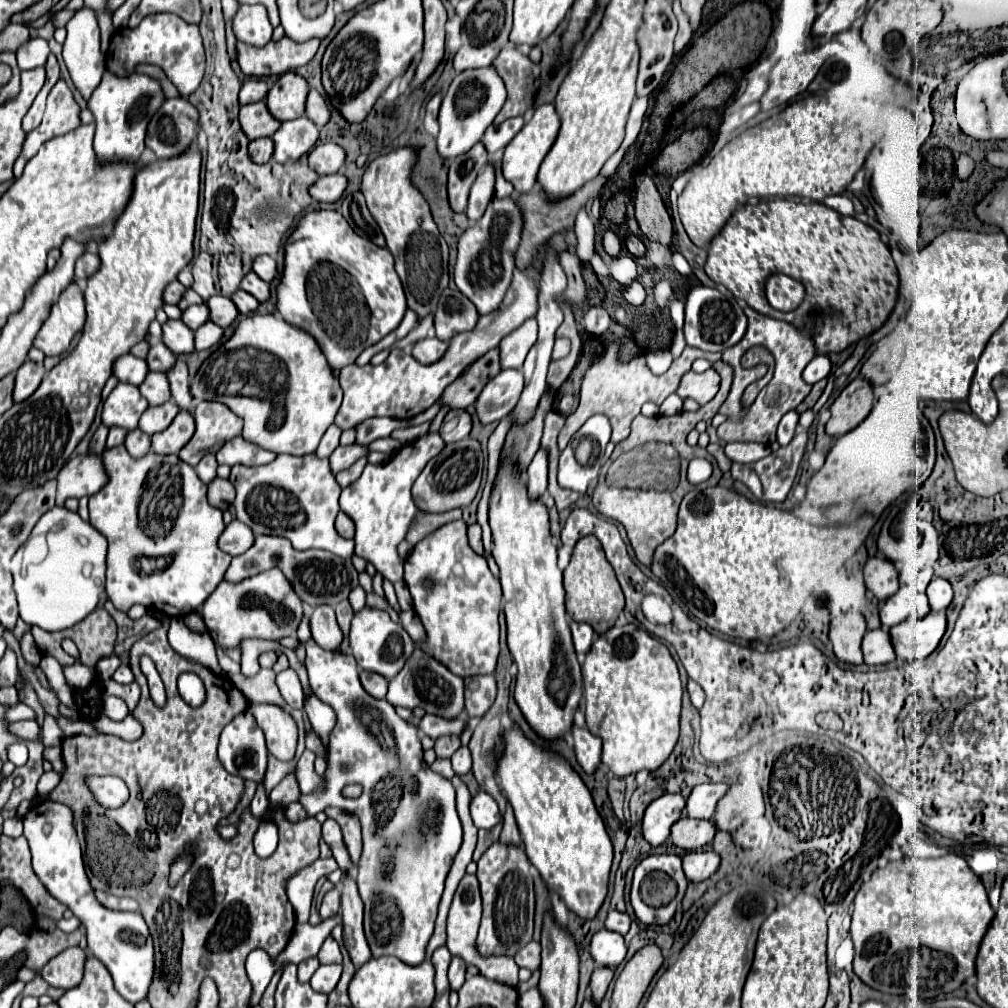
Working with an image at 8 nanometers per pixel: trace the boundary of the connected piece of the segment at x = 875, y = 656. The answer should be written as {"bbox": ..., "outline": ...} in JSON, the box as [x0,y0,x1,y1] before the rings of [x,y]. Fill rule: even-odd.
{"bbox":[863,629,895,665],"outline":[[[885,629],[867,631],[863,637],[863,655],[867,665],[887,665],[895,661],[895,649]]]}

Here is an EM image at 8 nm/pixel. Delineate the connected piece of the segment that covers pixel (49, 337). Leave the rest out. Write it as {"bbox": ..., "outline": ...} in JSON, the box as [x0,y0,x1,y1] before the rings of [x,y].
{"bbox":[35,281,85,357],"outline":[[[73,281],[59,297],[59,301],[51,307],[49,319],[43,323],[35,347],[41,349],[47,357],[61,355],[69,349],[77,331],[83,329],[85,323],[85,303],[83,291],[77,281]]]}

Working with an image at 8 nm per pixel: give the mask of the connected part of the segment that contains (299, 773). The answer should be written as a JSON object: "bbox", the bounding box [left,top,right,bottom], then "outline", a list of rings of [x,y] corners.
{"bbox":[295,749,321,793],"outline":[[[305,749],[303,755],[301,755],[299,761],[297,761],[295,777],[297,777],[297,783],[299,783],[301,793],[315,791],[315,789],[321,785],[321,775],[315,773],[315,769],[313,769],[313,761],[315,761],[315,753],[309,751],[309,749]]]}

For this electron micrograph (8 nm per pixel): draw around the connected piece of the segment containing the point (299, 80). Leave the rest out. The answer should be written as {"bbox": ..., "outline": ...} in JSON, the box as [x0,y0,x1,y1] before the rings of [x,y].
{"bbox":[265,71,307,121],"outline":[[[289,71],[283,73],[277,79],[277,83],[269,89],[265,103],[269,113],[277,121],[289,121],[305,113],[305,95],[307,95],[307,81],[301,75]]]}

